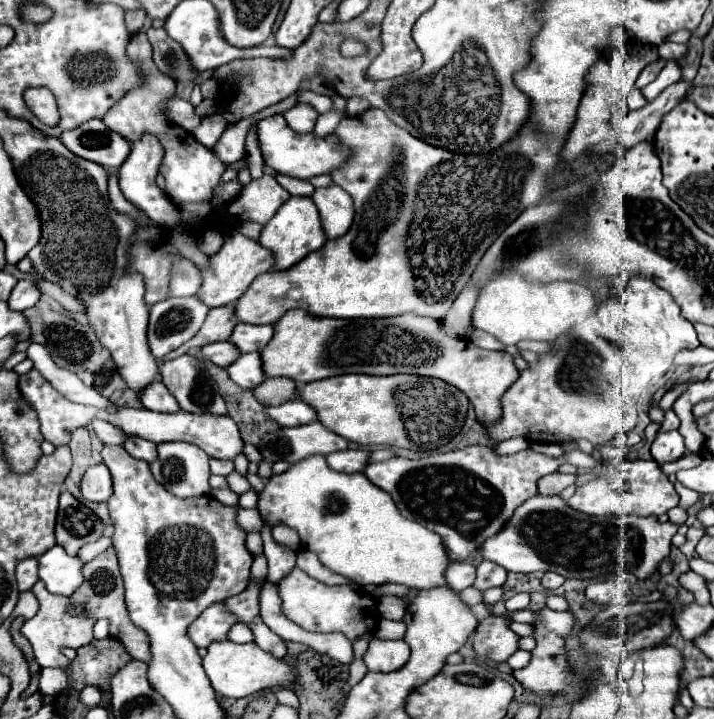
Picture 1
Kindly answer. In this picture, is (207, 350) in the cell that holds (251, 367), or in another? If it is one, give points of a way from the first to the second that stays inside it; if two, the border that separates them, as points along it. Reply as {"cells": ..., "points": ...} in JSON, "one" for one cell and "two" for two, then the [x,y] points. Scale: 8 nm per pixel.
{"cells":"two","points":[[225,368],[228,367],[230,363],[233,363],[241,354]]}

